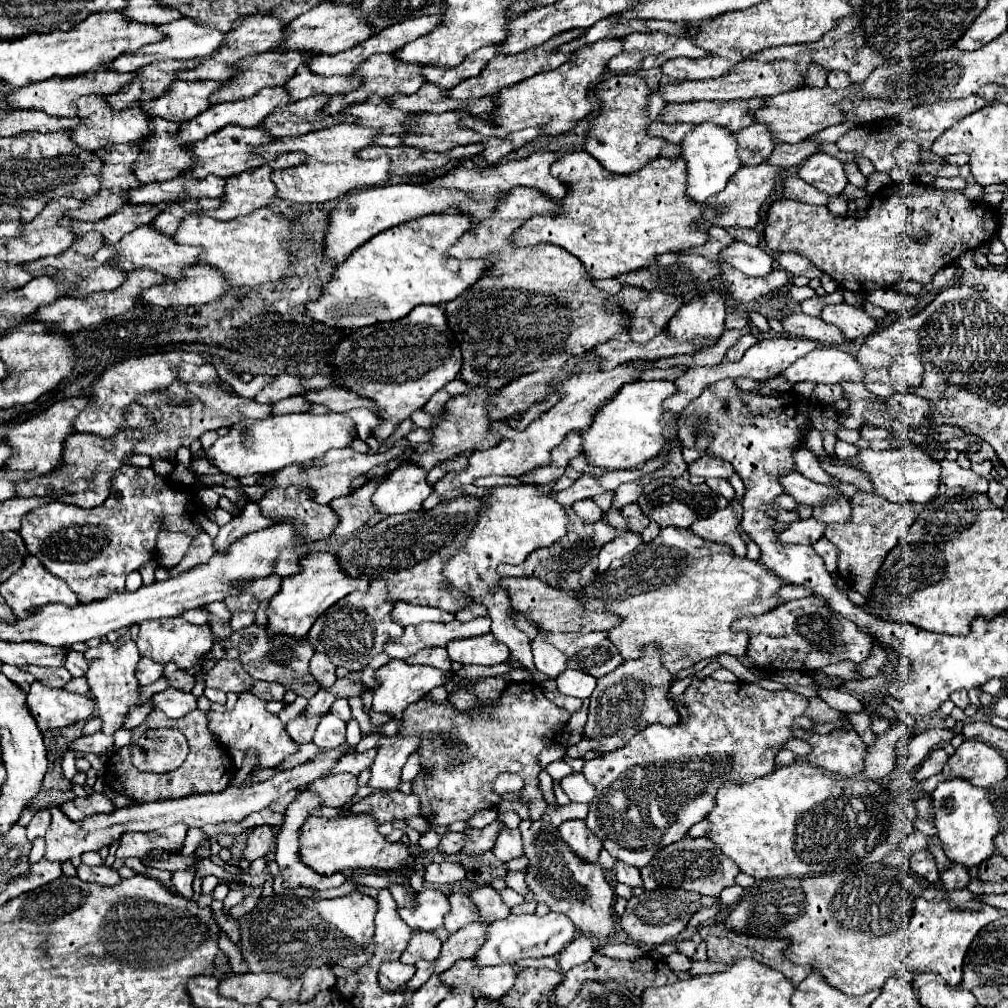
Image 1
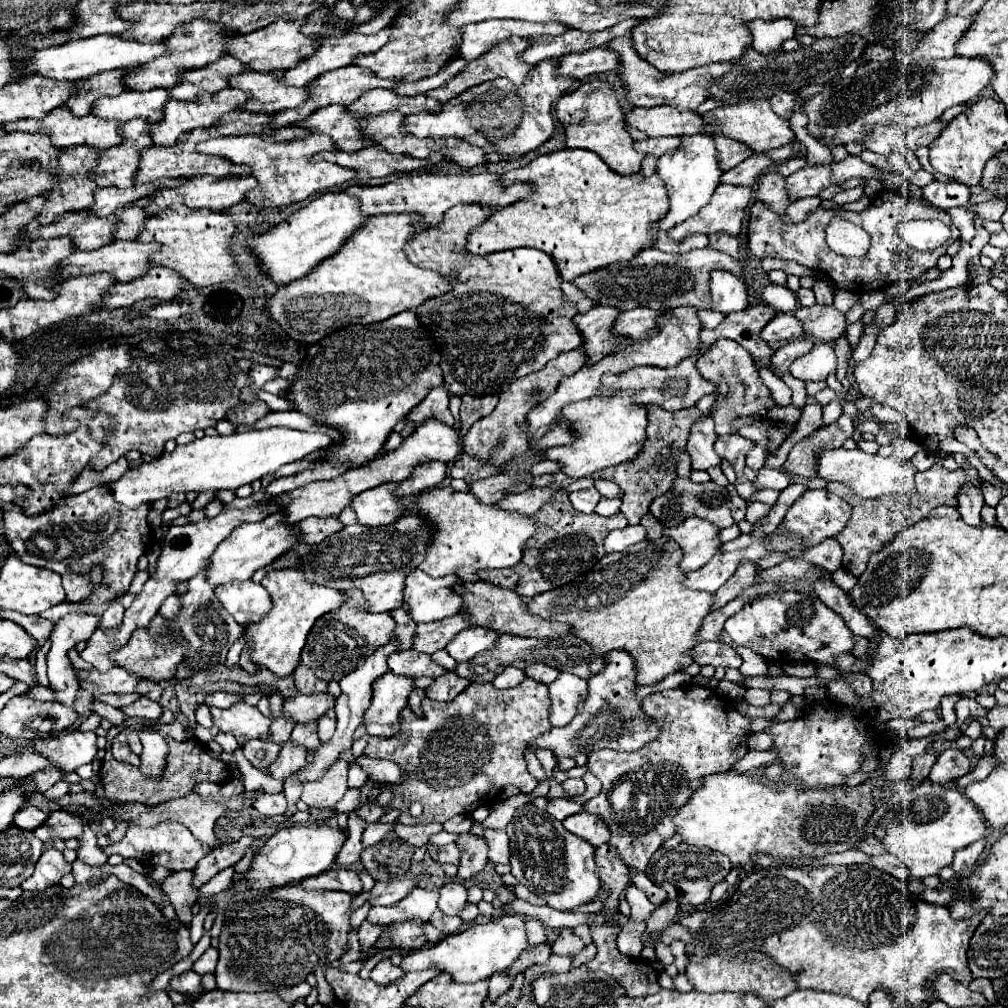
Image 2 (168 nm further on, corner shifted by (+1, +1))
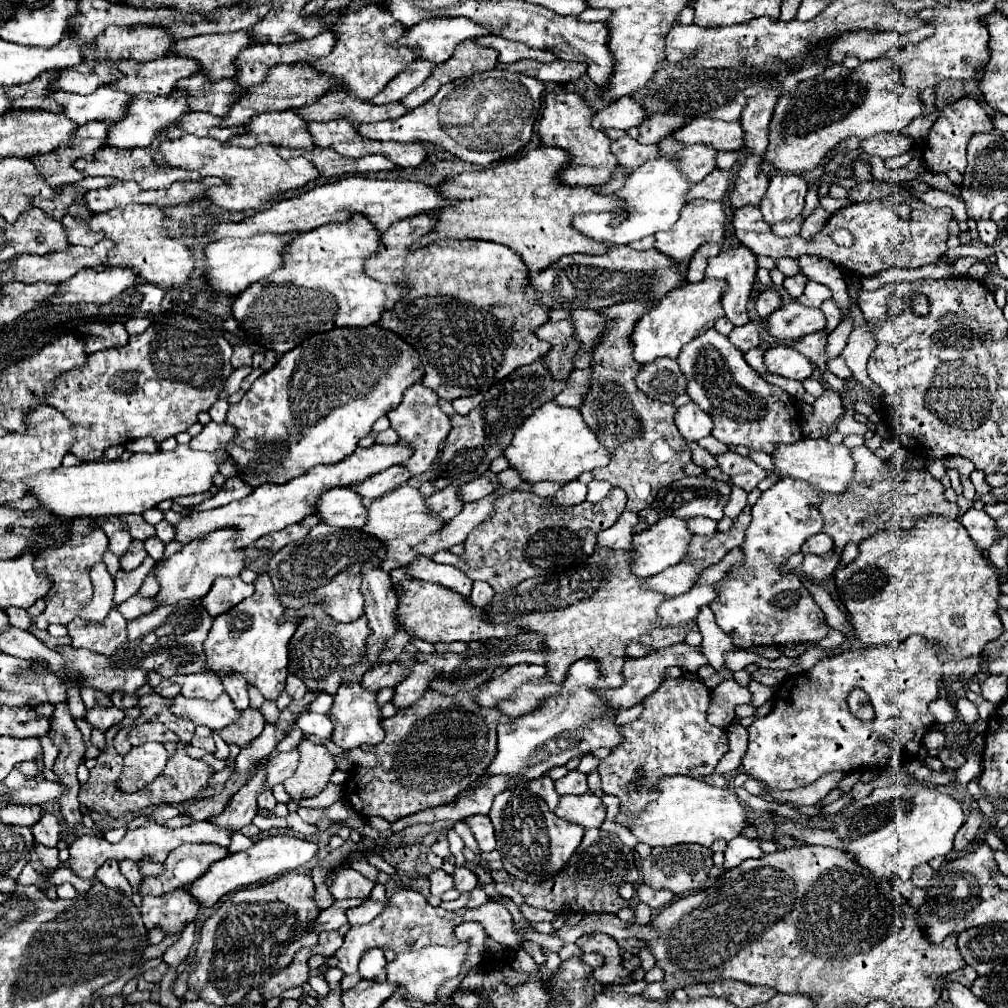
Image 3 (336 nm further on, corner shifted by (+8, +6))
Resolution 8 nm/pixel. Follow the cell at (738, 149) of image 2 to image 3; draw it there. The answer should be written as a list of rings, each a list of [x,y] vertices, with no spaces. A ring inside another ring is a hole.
[[[706,143],[688,145],[678,153],[678,157],[682,159],[682,171],[686,171],[686,175],[690,175],[690,181],[694,183],[702,181],[710,171],[714,171],[716,155],[718,155],[718,149]]]

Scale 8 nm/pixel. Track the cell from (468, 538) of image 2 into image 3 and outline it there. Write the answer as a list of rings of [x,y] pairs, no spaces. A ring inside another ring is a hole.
[[[402,485],[390,495],[384,495],[382,499],[376,499],[368,505],[368,523],[362,527],[362,531],[368,531],[370,535],[382,539],[382,543],[388,549],[388,559],[396,561],[398,565],[410,565],[414,563],[420,555],[414,551],[414,547],[428,537],[436,535],[444,527],[444,519],[432,515],[426,507],[426,499],[422,493],[412,487],[412,485]]]

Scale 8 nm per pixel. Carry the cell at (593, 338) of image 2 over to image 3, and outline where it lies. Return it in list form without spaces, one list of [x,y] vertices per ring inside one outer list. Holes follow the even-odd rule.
[[[564,319],[544,323],[536,331],[536,337],[552,345],[552,349],[544,357],[546,365],[552,369],[552,375],[556,379],[568,379],[574,371],[574,357],[582,349],[582,343],[574,337],[574,321]]]

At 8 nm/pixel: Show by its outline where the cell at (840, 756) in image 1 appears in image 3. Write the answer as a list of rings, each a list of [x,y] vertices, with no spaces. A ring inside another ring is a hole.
[[[910,635],[910,639],[898,643],[896,647],[862,647],[848,653],[826,657],[814,669],[800,675],[790,675],[780,685],[782,689],[778,689],[776,693],[774,709],[766,717],[756,719],[747,728],[750,737],[748,751],[742,759],[742,767],[748,775],[762,781],[770,789],[790,791],[814,783],[818,777],[830,771],[850,773],[854,769],[884,769],[890,763],[892,748],[898,748],[897,754],[902,764],[909,763],[917,759],[924,733],[928,733],[934,725],[932,715],[928,715],[928,703],[938,697],[938,685],[942,683],[942,679],[972,681],[978,675],[982,663],[984,653],[962,659],[950,659],[946,657],[946,651],[938,647],[938,643],[928,641],[922,635]],[[854,687],[860,687],[870,695],[870,703],[876,711],[876,717],[872,721],[860,721],[850,713],[846,699]]]

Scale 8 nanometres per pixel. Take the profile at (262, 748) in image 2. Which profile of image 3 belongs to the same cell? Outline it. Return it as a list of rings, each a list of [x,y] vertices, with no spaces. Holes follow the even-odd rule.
[[[295,726],[292,730],[293,734],[288,735],[276,745],[277,752],[288,752],[300,744],[302,731],[299,727]]]

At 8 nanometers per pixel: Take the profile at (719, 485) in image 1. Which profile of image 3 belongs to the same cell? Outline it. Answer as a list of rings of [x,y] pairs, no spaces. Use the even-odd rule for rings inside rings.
[[[690,443],[690,451],[692,451],[692,461],[694,461],[698,467],[702,467],[704,471],[716,467],[716,459],[714,459],[706,449],[702,449],[700,445],[692,445],[692,443]]]

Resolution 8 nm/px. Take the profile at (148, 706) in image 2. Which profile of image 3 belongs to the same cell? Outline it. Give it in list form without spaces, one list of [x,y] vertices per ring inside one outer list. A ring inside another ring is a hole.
[[[112,705],[112,707],[94,707],[94,709],[88,709],[84,719],[92,727],[98,727],[100,731],[106,731],[112,725],[118,725],[122,721],[122,717],[124,717],[124,709]]]

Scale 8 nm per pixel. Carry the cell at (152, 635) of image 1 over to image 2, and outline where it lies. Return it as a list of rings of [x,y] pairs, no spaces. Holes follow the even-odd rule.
[[[155,616],[151,620],[151,626],[147,630],[135,630],[129,644],[123,646],[121,650],[113,652],[113,662],[119,668],[125,668],[127,672],[137,674],[137,678],[145,678],[151,682],[161,682],[161,680],[171,680],[175,676],[175,666],[185,658],[185,650],[187,646],[163,646],[161,640],[157,640],[157,636],[167,636],[171,632],[171,628],[167,626],[167,620],[163,616]]]

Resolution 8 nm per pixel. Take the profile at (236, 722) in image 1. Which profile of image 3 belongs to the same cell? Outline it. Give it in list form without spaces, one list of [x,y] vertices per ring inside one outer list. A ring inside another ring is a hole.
[[[224,693],[216,701],[206,699],[186,699],[178,695],[172,705],[174,715],[190,717],[196,725],[206,725],[210,729],[224,729],[232,723],[236,723],[242,715],[242,711],[236,709],[234,701]]]

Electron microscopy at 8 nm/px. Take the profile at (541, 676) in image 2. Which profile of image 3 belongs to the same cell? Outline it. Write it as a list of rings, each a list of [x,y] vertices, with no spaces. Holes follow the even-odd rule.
[[[514,665],[502,677],[490,679],[488,687],[480,693],[478,703],[482,703],[482,707],[496,707],[500,701],[508,701],[514,691],[520,689],[520,685],[530,679],[540,679],[544,677],[544,673],[544,665]]]

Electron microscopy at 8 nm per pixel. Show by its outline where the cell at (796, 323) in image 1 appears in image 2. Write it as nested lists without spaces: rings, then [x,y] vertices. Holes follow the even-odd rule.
[[[779,312],[763,330],[761,340],[765,342],[777,342],[777,340],[791,340],[791,338],[803,338],[803,328],[799,320],[795,320],[791,314]]]

